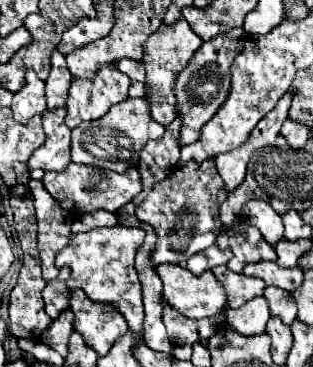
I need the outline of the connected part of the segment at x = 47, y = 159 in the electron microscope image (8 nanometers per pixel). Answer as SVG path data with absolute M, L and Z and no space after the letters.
M65 108L57 110L45 110L43 112L43 130L45 130L45 144L35 150L35 154L29 158L29 170L41 168L41 170L65 170L71 162L69 146L71 146L71 130L65 124Z

